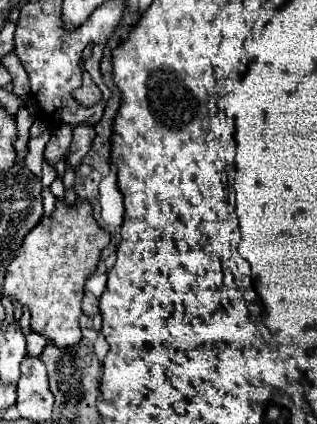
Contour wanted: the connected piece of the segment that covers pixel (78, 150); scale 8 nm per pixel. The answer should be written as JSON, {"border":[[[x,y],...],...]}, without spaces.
{"border":[[[75,128],[73,130],[73,140],[71,140],[71,146],[69,146],[69,152],[67,152],[67,158],[65,158],[65,164],[69,168],[77,168],[77,164],[81,162],[81,158],[87,154],[87,150],[91,148],[91,142],[95,138],[95,128]]]}

